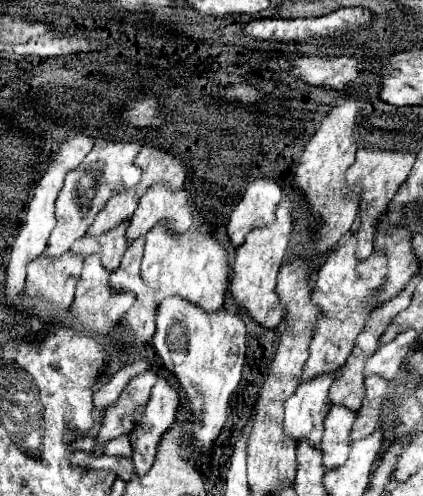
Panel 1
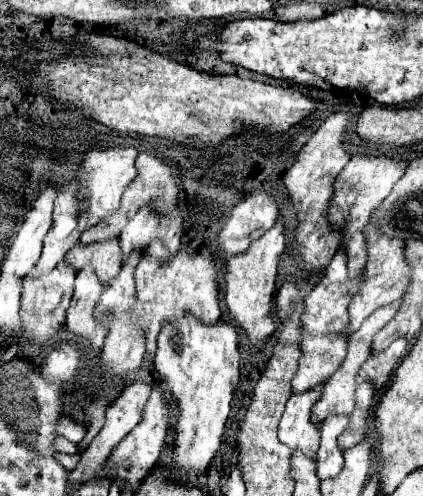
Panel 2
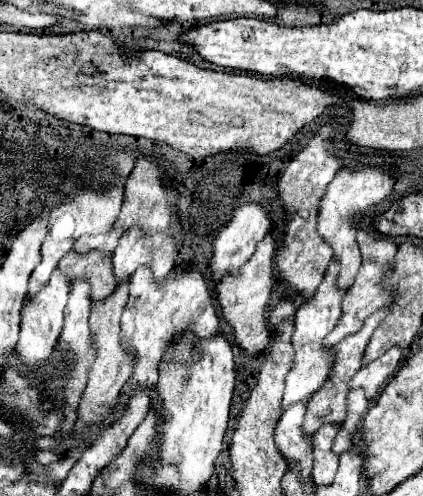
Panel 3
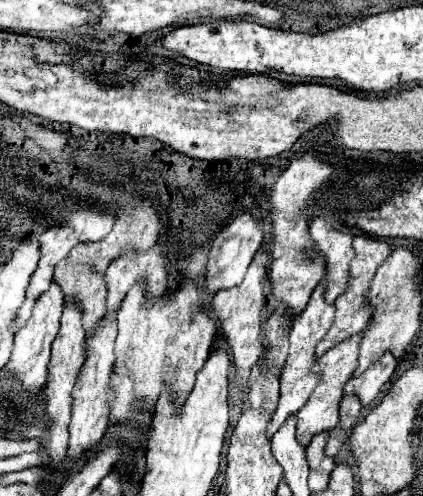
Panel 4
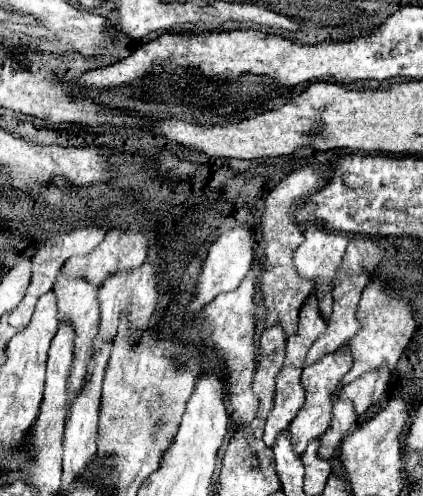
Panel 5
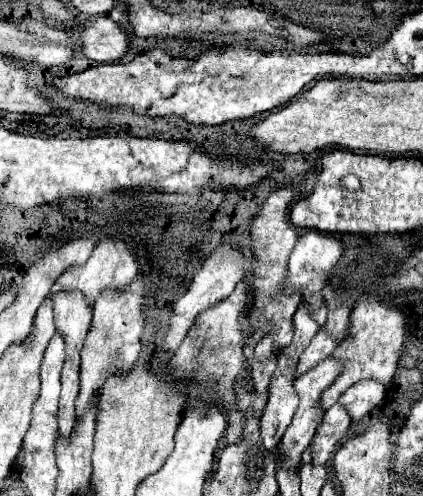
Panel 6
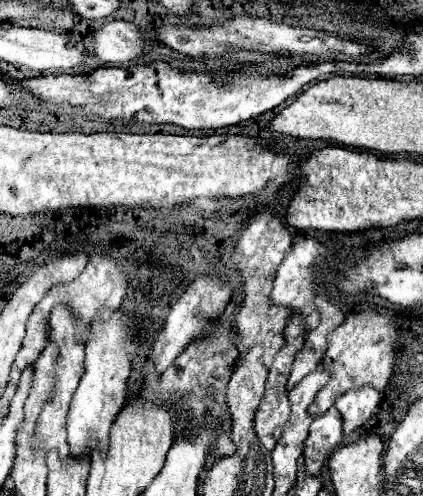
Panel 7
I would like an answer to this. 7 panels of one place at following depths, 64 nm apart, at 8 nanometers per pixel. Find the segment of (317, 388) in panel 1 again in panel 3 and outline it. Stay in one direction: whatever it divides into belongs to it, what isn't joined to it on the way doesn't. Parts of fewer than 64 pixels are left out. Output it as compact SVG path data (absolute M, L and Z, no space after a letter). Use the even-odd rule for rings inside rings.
M300 400L292 404L276 426L276 446L284 452L288 464L302 466L302 478L308 478L312 470L312 436L306 436L302 430L302 422L306 416L308 400Z

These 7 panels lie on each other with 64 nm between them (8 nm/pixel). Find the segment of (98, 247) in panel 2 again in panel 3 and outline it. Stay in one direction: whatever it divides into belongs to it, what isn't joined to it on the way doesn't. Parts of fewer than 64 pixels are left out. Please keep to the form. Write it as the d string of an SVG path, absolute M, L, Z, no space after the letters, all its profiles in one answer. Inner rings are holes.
M92 250L88 254L68 252L60 260L60 268L64 268L64 272L70 280L88 276L88 280L92 280L92 298L94 300L104 300L116 288L112 256L104 256L98 250Z

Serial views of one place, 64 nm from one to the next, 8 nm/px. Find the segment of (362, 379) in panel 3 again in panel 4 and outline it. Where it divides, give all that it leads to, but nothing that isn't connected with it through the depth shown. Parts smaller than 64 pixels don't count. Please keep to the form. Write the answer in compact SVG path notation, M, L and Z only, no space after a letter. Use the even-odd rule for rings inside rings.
M386 352L378 362L374 362L360 376L348 380L344 392L356 394L362 400L362 406L368 406L378 398L378 394L386 386L386 380L394 376L394 370L396 370L396 356Z

